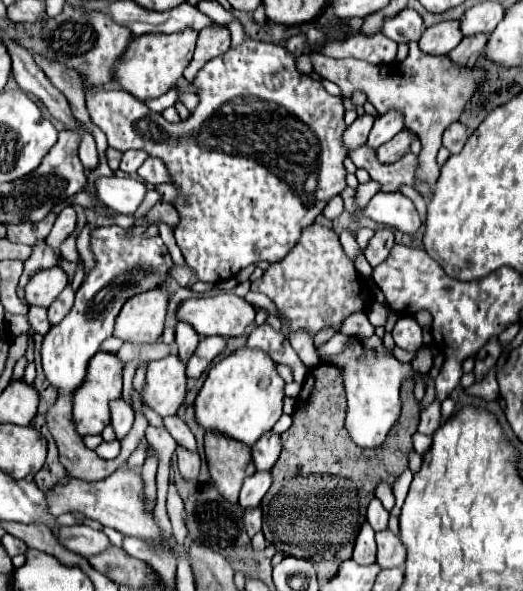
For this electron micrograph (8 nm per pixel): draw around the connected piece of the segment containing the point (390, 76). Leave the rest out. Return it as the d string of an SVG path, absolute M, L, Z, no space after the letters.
M417 42L409 44L409 56L405 62L393 62L391 66L373 66L355 58L335 60L325 58L323 54L311 54L311 62L317 74L335 82L341 88L345 98L351 96L355 90L363 90L379 114L385 114L391 108L403 112L405 126L413 130L423 144L417 176L427 184L435 184L439 178L439 164L435 156L441 148L441 136L445 128L459 120L465 104L473 98L473 94L483 86L487 78L487 72L481 66L453 66L447 56L433 56L421 52Z

